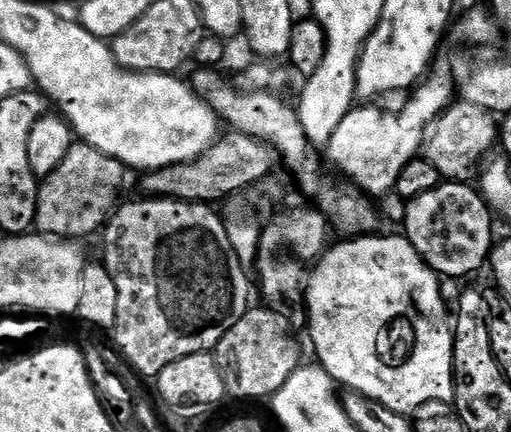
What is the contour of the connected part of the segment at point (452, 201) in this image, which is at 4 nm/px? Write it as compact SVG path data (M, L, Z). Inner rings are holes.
M455 181L441 182L439 187L430 189L430 193L422 193L418 197L407 200L404 208L404 221L402 231L414 245L414 249L423 257L424 262L441 277L449 275L452 279L464 279L475 271L485 270L490 256L494 250L494 238L492 239L493 212L488 202L480 194L475 186Z

